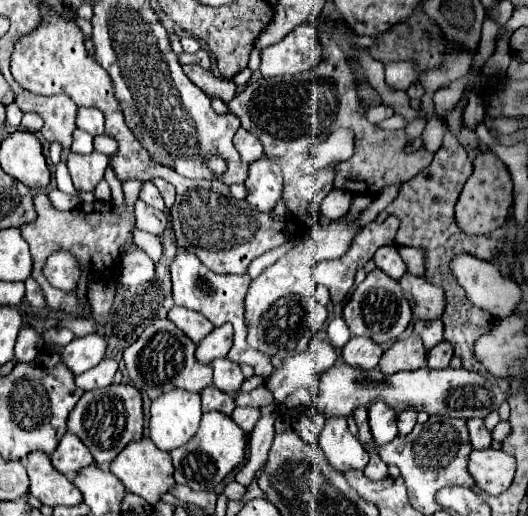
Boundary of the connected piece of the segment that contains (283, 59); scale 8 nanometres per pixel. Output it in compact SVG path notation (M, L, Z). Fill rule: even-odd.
M312 24L296 26L278 44L262 50L260 74L264 78L300 74L312 70L322 60L322 44Z

